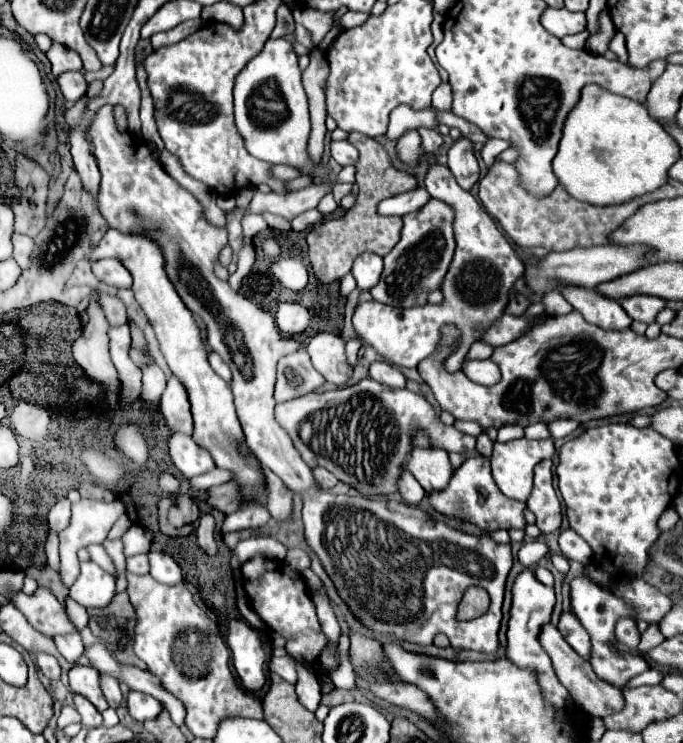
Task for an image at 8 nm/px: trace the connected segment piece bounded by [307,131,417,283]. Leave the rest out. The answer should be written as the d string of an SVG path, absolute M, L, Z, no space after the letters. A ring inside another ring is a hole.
M351 131L347 141L351 145L355 145L359 151L359 161L355 165L355 169L357 169L355 183L359 187L357 201L339 221L321 221L307 233L311 269L321 283L333 283L337 279L343 279L343 275L347 275L351 271L353 261L357 259L359 253L371 251L371 253L385 257L395 247L395 243L399 241L399 235L401 235L403 221L401 221L401 217L381 217L377 213L377 205L379 205L379 201L383 201L387 197L395 197L403 191L411 191L417 185L413 175L409 175L405 171L397 171L389 165L387 151L375 139Z

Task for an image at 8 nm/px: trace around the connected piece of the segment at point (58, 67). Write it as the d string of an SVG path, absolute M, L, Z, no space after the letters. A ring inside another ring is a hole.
M55 43L49 49L47 59L53 65L53 75L55 77L59 77L59 73L65 73L65 71L81 71L81 57L75 51L71 51L71 49L63 47L63 45Z

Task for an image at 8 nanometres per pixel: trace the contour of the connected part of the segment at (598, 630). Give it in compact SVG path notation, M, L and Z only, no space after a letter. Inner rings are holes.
M575 577L569 585L571 585L571 609L573 609L573 613L577 615L577 619L581 621L581 625L587 629L587 633L591 637L591 659L589 659L589 663L591 663L593 671L603 681L607 681L615 687L621 687L623 683L627 683L637 673L647 671L651 665L643 655L619 651L615 647L615 633L613 633L615 621L619 617L629 617L631 609L617 595L613 595L611 591L587 581L585 577Z

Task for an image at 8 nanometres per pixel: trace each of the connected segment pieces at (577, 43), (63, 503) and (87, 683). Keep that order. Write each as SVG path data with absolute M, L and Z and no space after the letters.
M585 29L583 33L577 33L577 35L563 37L563 39L561 39L561 43L563 43L565 47L571 47L571 49L583 49L583 47L585 47L585 41L587 41L587 37L589 37L589 31Z
M69 499L57 501L49 511L50 533L59 533L61 529L65 529L69 525L69 517L71 517L71 503L69 503Z
M73 667L69 671L69 685L75 693L87 697L97 711L105 711L109 705L99 689L99 671L93 667Z

